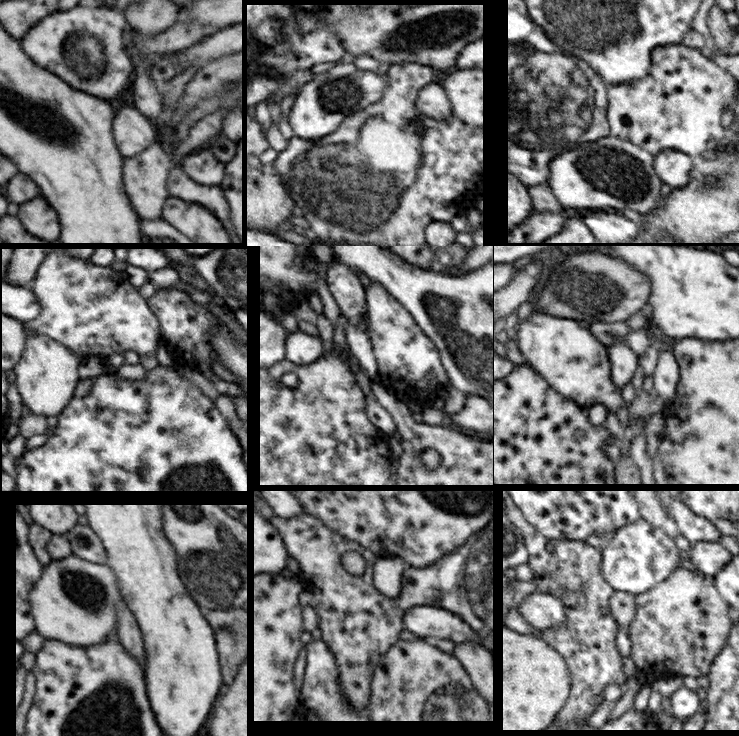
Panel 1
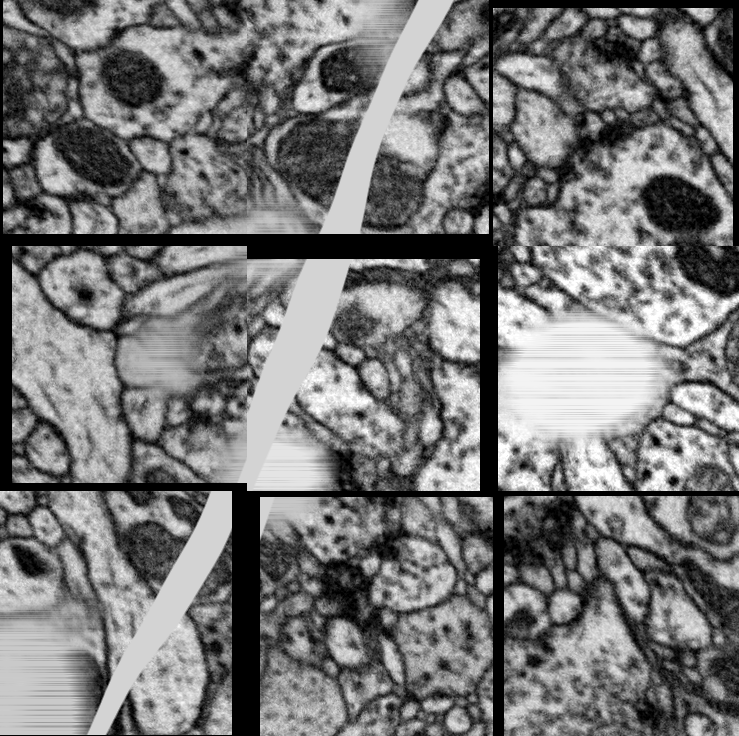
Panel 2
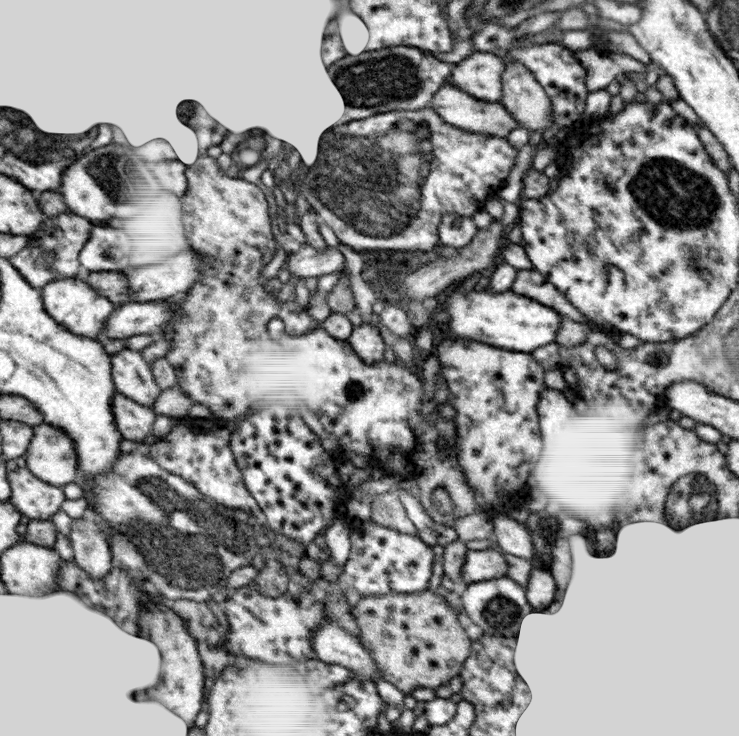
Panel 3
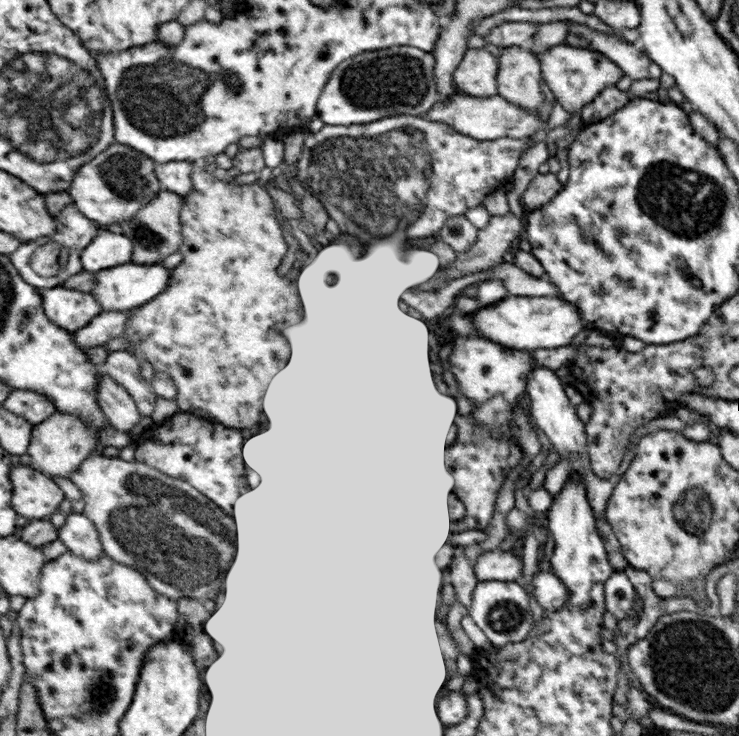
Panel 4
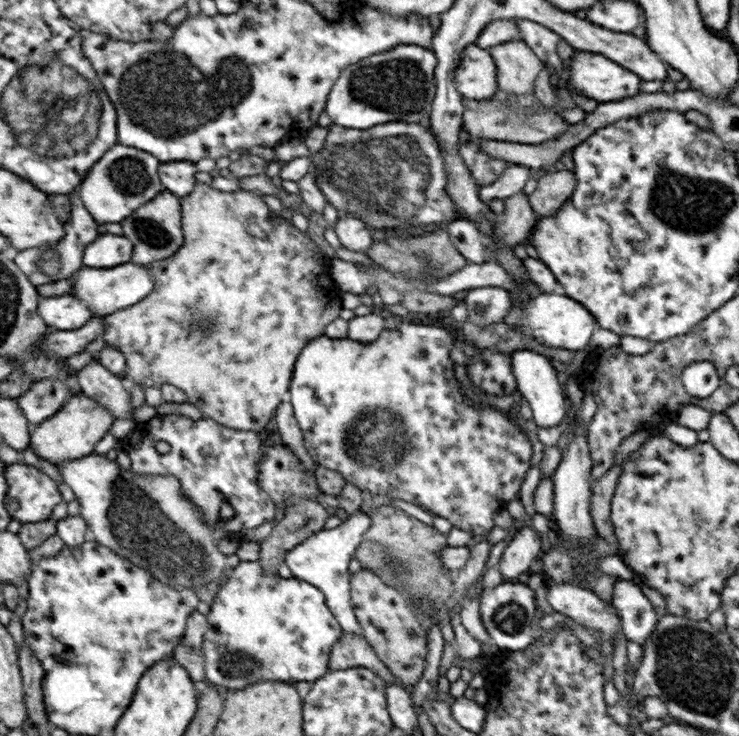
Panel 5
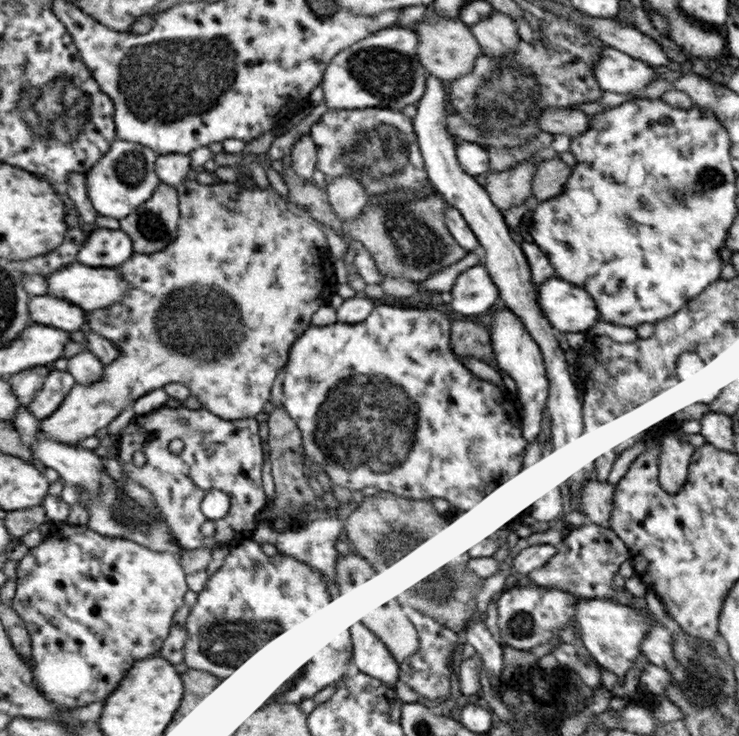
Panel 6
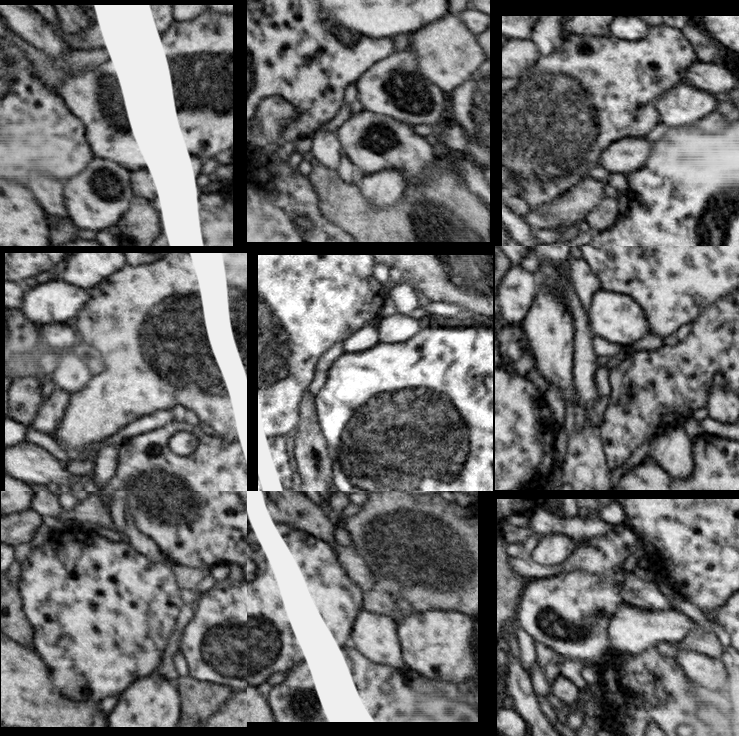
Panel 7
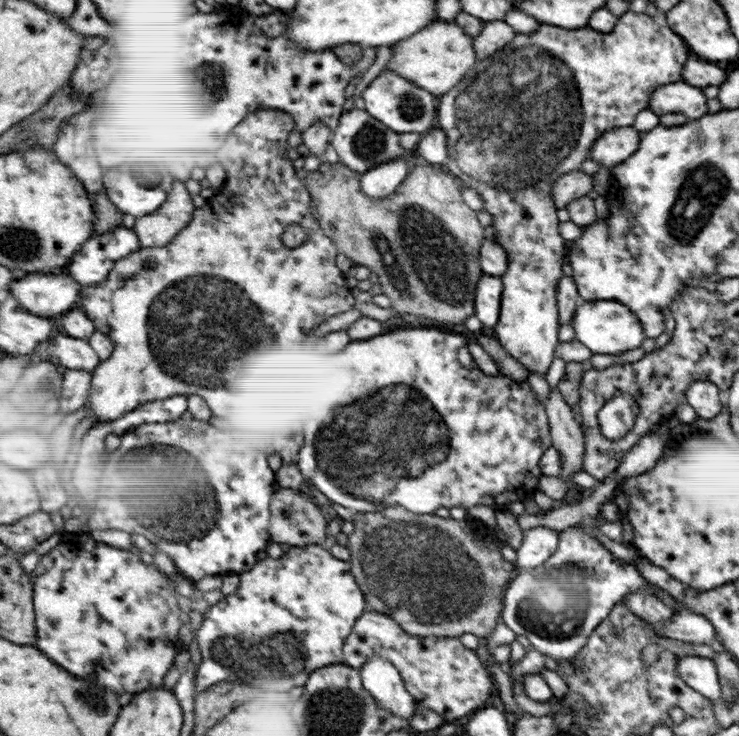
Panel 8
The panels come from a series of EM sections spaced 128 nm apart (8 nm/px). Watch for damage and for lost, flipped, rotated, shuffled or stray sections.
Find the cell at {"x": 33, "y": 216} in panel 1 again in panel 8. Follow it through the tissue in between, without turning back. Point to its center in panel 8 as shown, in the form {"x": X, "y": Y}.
{"x": 184, "y": 318}

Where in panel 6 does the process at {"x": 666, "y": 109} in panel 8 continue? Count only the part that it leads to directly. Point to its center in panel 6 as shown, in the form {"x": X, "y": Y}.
{"x": 617, "y": 72}

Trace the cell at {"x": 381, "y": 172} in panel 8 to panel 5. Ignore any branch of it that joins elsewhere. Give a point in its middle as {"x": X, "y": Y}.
{"x": 353, "y": 234}

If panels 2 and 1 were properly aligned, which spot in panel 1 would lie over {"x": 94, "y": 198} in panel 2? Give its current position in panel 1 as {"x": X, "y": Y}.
{"x": 618, "y": 215}

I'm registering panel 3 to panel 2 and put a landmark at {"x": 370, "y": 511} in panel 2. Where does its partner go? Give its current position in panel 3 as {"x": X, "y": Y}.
{"x": 339, "y": 498}

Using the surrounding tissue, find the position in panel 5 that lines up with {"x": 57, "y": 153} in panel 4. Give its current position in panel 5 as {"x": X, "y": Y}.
{"x": 57, "y": 153}

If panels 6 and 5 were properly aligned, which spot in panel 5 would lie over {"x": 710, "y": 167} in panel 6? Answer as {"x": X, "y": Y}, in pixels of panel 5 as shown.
{"x": 722, "y": 183}

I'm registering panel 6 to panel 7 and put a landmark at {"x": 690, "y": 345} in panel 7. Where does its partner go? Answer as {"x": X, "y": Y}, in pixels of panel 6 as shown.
{"x": 661, "y": 338}

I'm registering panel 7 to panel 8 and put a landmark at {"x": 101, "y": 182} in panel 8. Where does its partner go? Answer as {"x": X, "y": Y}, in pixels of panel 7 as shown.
{"x": 68, "y": 194}

